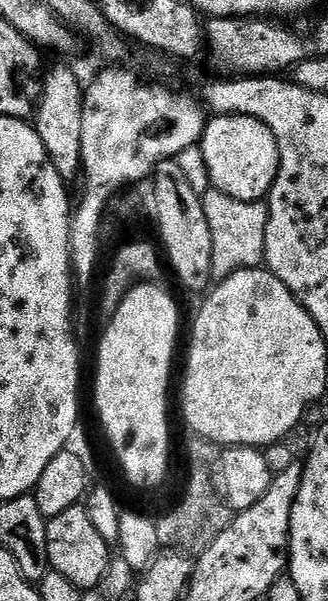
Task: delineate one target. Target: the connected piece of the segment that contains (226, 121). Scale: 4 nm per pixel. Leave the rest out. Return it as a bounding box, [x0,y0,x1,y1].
[201,114,279,202]

